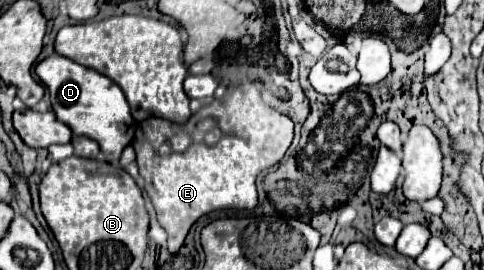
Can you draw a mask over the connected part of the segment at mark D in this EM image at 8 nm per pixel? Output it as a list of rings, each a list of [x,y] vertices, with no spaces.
[[[52,54],[46,60],[38,62],[36,76],[50,92],[50,104],[56,118],[68,124],[72,132],[96,140],[104,154],[104,160],[110,164],[118,164],[122,150],[132,142],[136,132],[136,122],[130,114],[130,106],[120,86],[104,74],[60,54]]]

